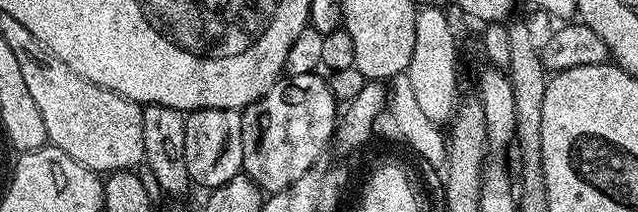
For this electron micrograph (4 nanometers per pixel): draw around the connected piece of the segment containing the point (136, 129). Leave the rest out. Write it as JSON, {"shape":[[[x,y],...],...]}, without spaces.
{"shape":[[[27,63],[23,76],[45,121],[47,138],[69,157],[93,171],[110,173],[135,169],[144,162],[143,107],[107,87],[90,83],[65,63]]]}

